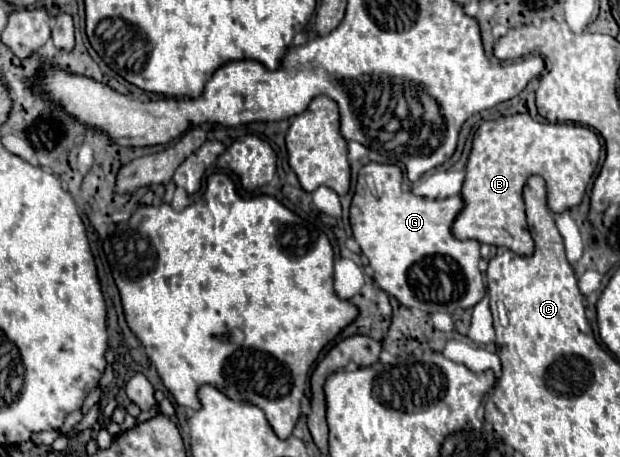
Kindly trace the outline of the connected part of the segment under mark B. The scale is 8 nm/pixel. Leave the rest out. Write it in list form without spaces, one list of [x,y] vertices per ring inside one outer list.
[[[514,114],[502,116],[498,120],[486,120],[478,126],[472,138],[472,150],[466,162],[466,180],[462,186],[462,200],[464,208],[458,212],[456,220],[452,222],[452,234],[458,240],[478,240],[482,244],[504,246],[514,254],[530,256],[534,252],[534,244],[526,226],[524,214],[524,200],[522,200],[522,186],[528,176],[540,174],[548,186],[547,204],[552,212],[566,212],[568,208],[582,202],[586,186],[598,166],[600,158],[600,142],[592,128],[580,124],[550,124],[538,122],[530,118],[530,114]]]

